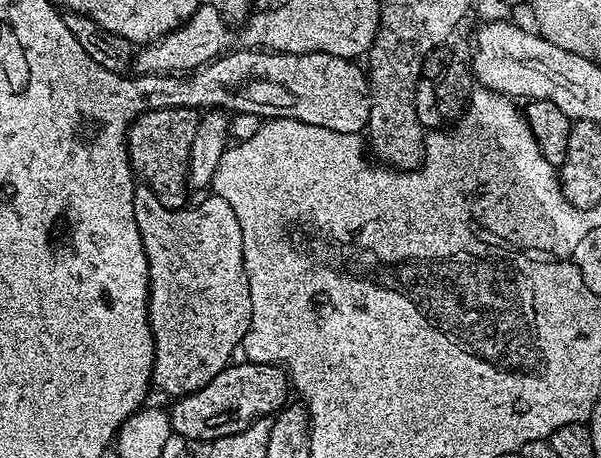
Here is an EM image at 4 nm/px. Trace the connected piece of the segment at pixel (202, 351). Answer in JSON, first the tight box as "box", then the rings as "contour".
{"box":[137,193,252,397],"contour":[[[210,193],[208,197],[199,205],[195,211],[191,209],[164,209],[162,204],[142,203],[137,206],[138,228],[142,244],[146,250],[148,259],[148,269],[150,270],[150,328],[154,334],[154,374],[152,383],[155,388],[167,391],[170,397],[185,397],[194,391],[199,391],[206,382],[212,381],[220,372],[232,363],[236,352],[239,350],[242,338],[246,336],[246,330],[250,327],[252,317],[252,297],[250,296],[250,286],[248,277],[244,269],[244,249],[242,248],[242,230],[240,221],[232,209],[232,205],[226,199]]]}

